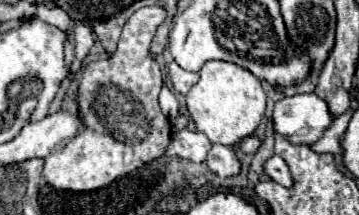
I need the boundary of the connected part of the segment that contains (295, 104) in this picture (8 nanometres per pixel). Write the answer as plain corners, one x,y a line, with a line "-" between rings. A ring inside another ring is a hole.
314,93
284,97
276,103
272,115
274,129
288,137
292,143
310,145
322,137
324,129
332,123
332,115
320,97

